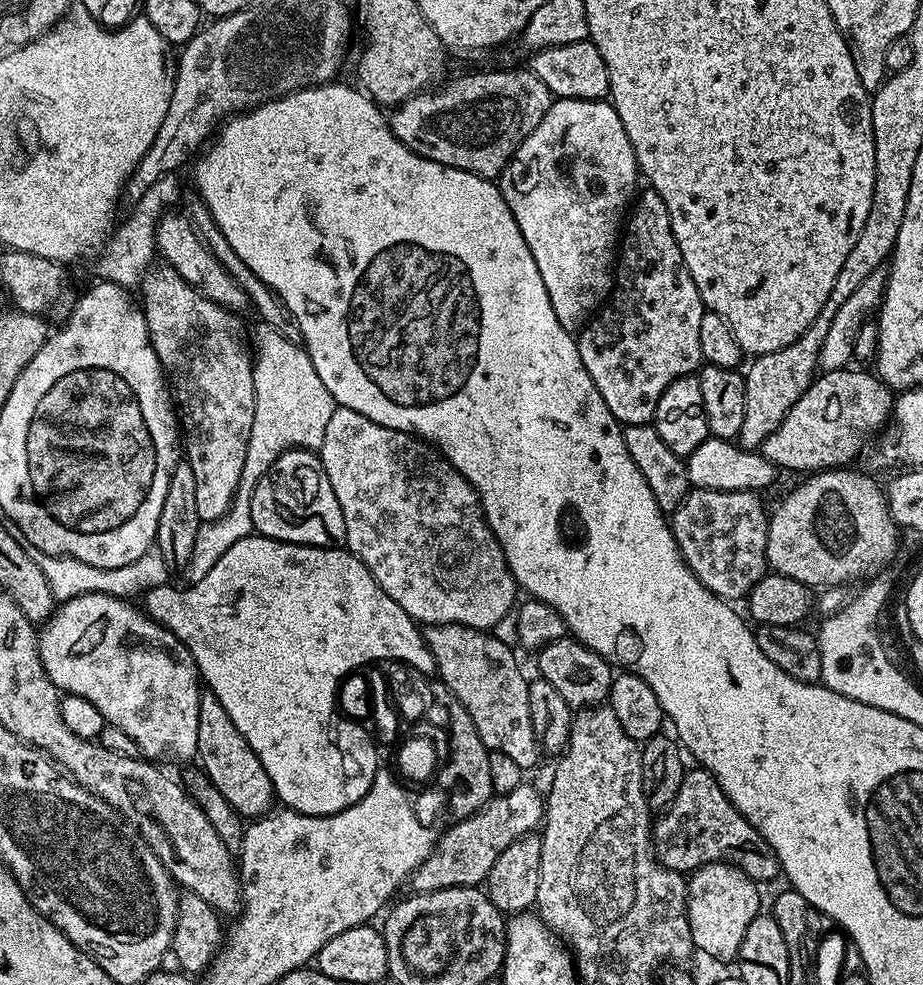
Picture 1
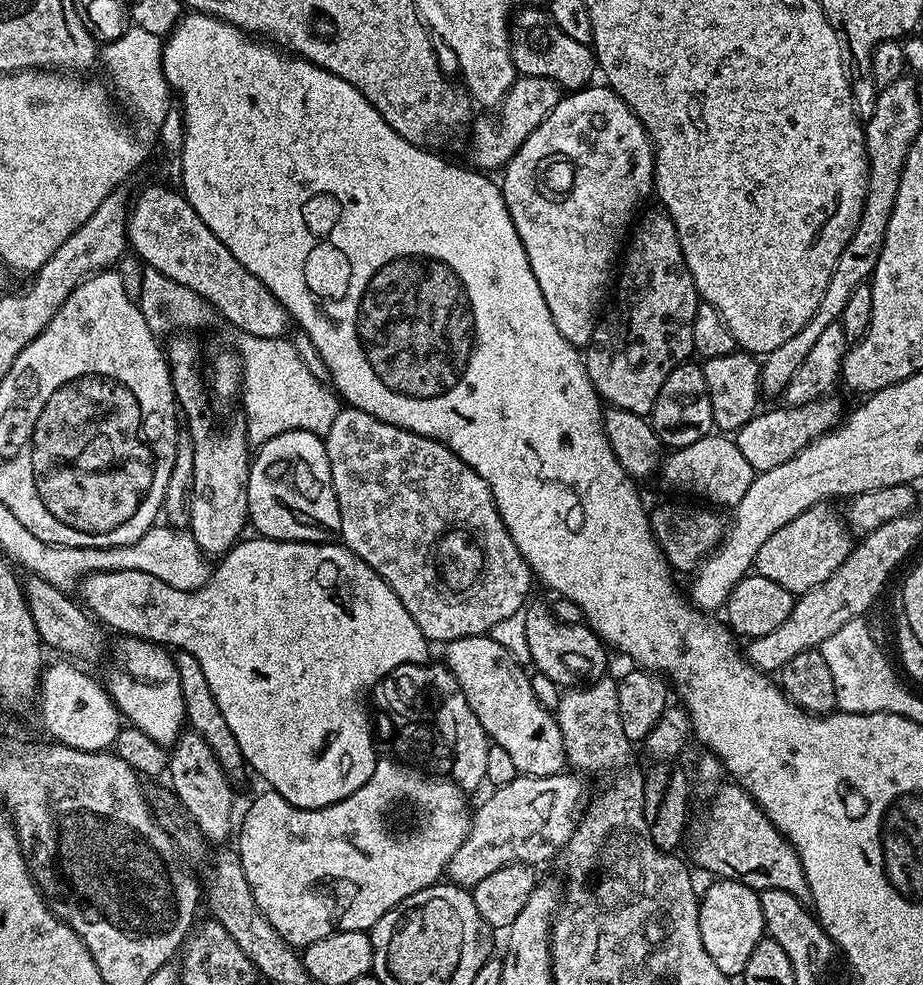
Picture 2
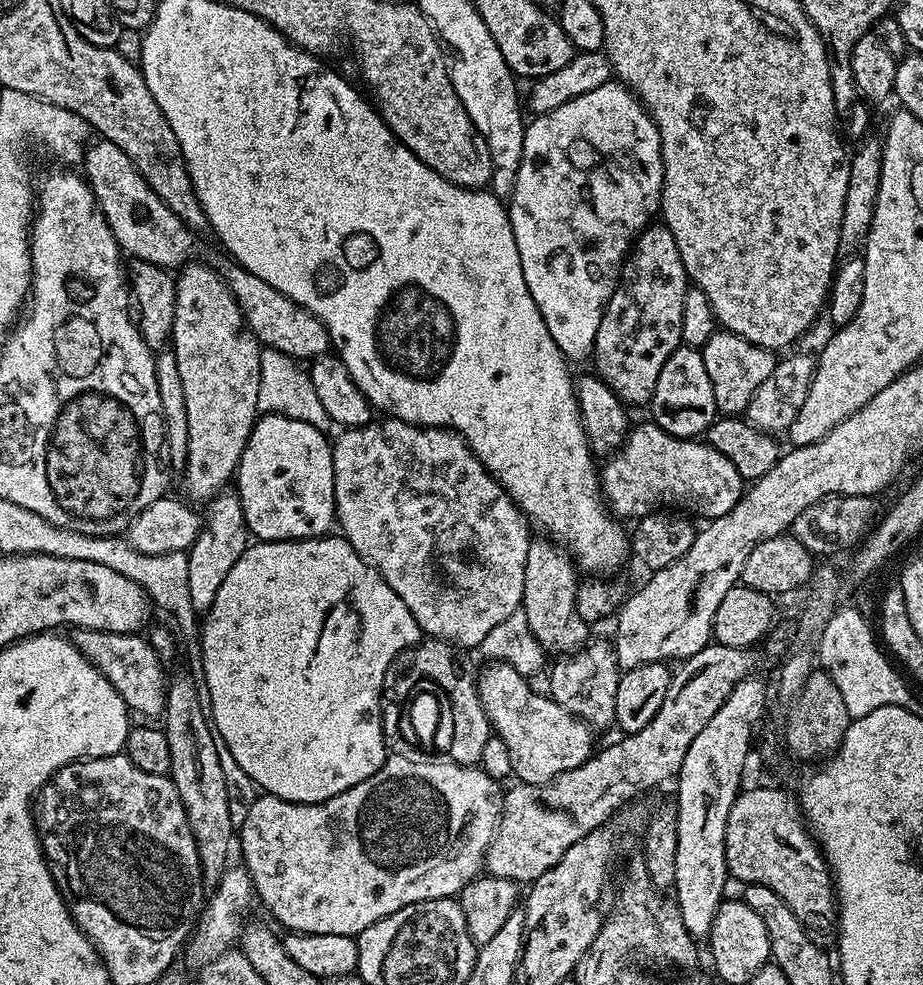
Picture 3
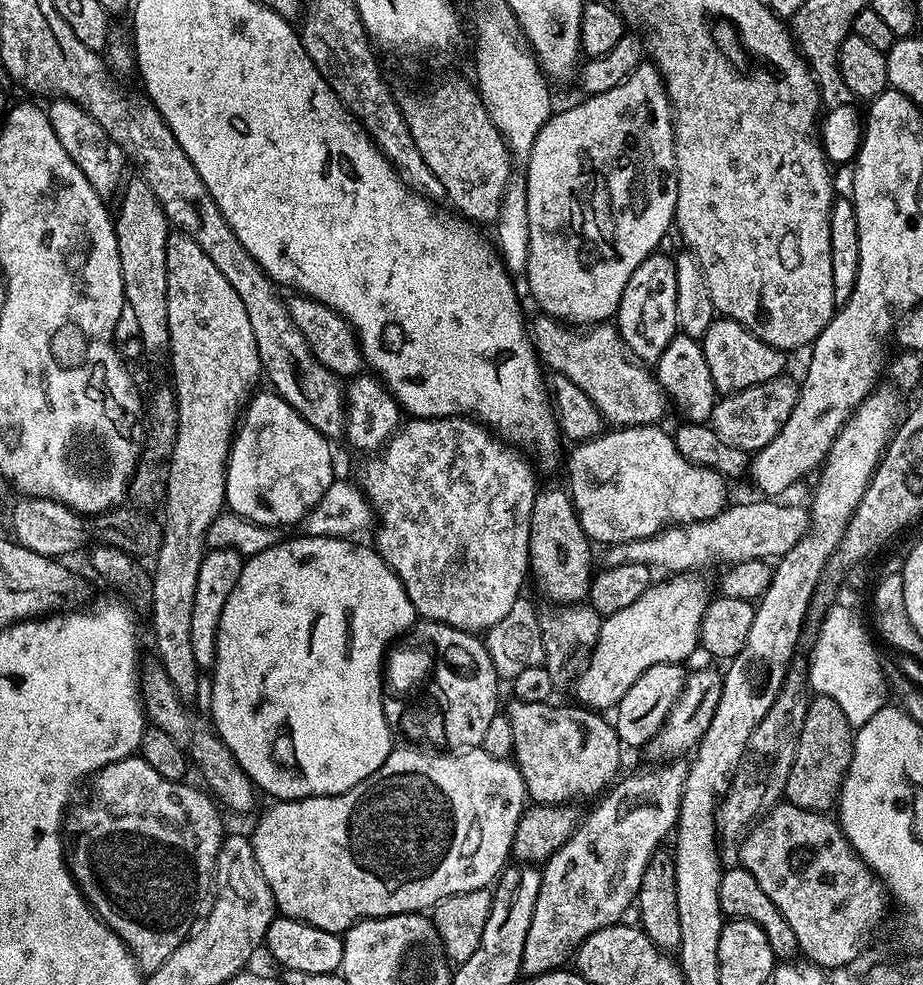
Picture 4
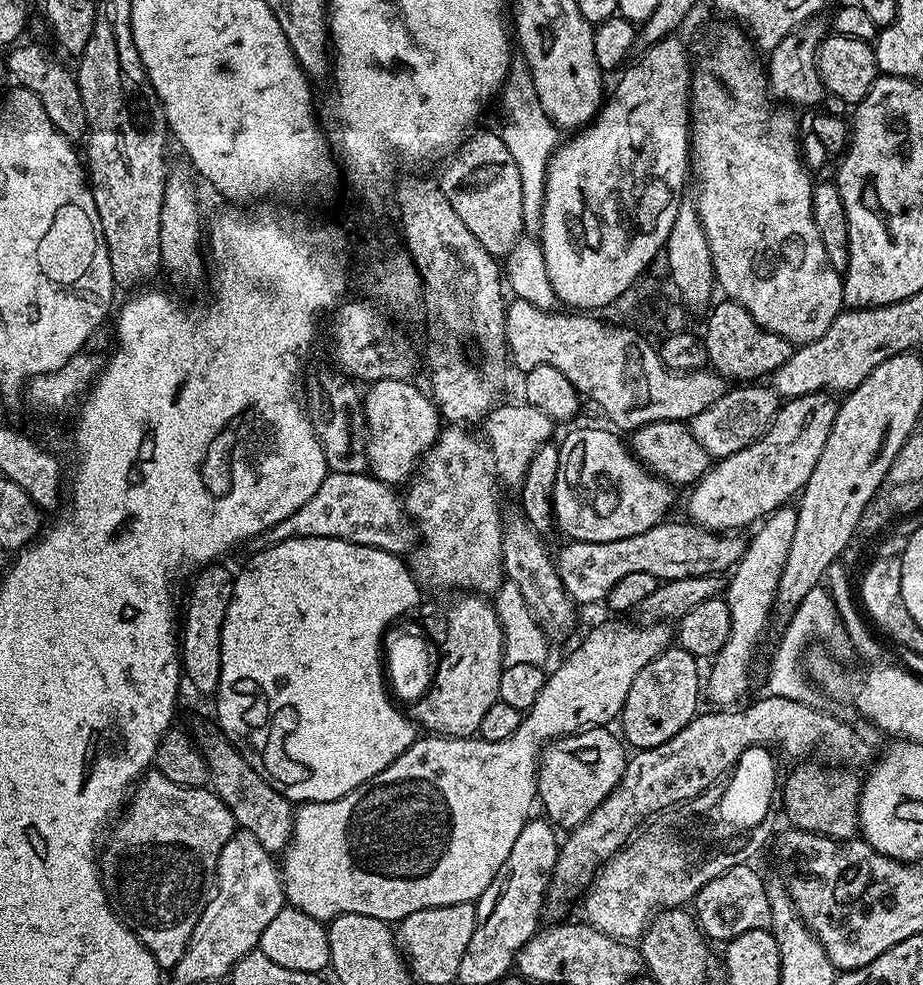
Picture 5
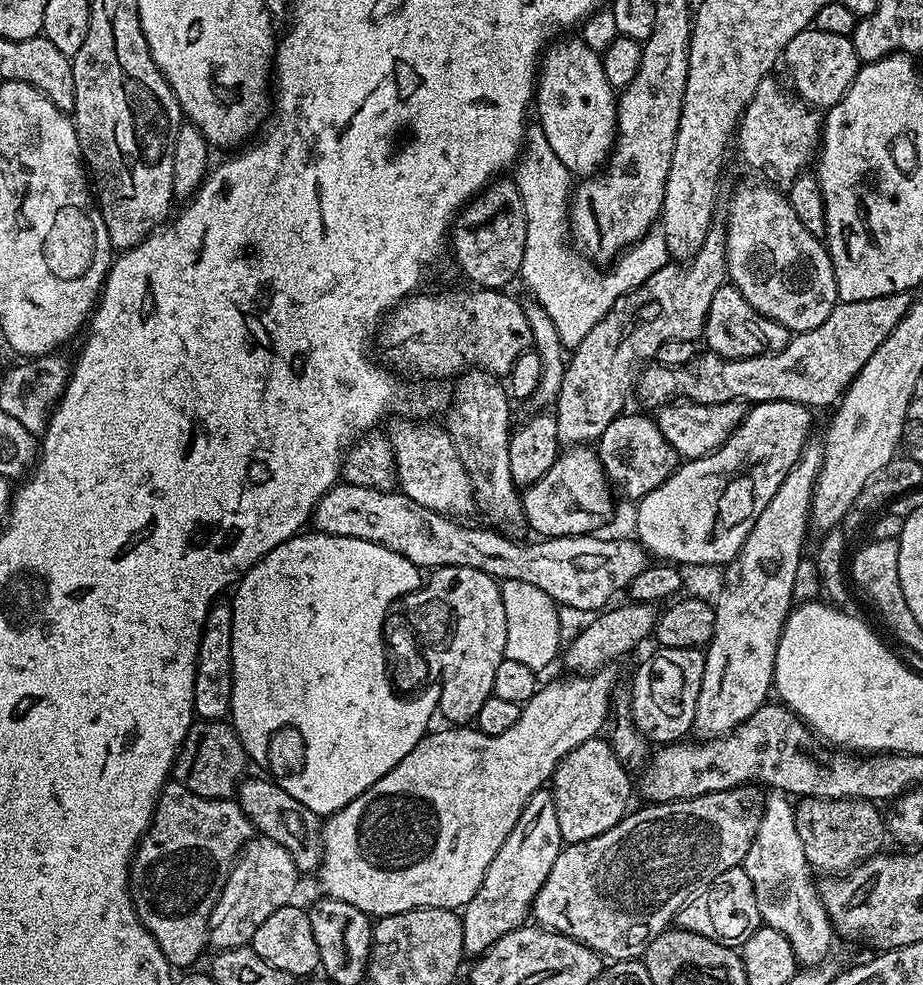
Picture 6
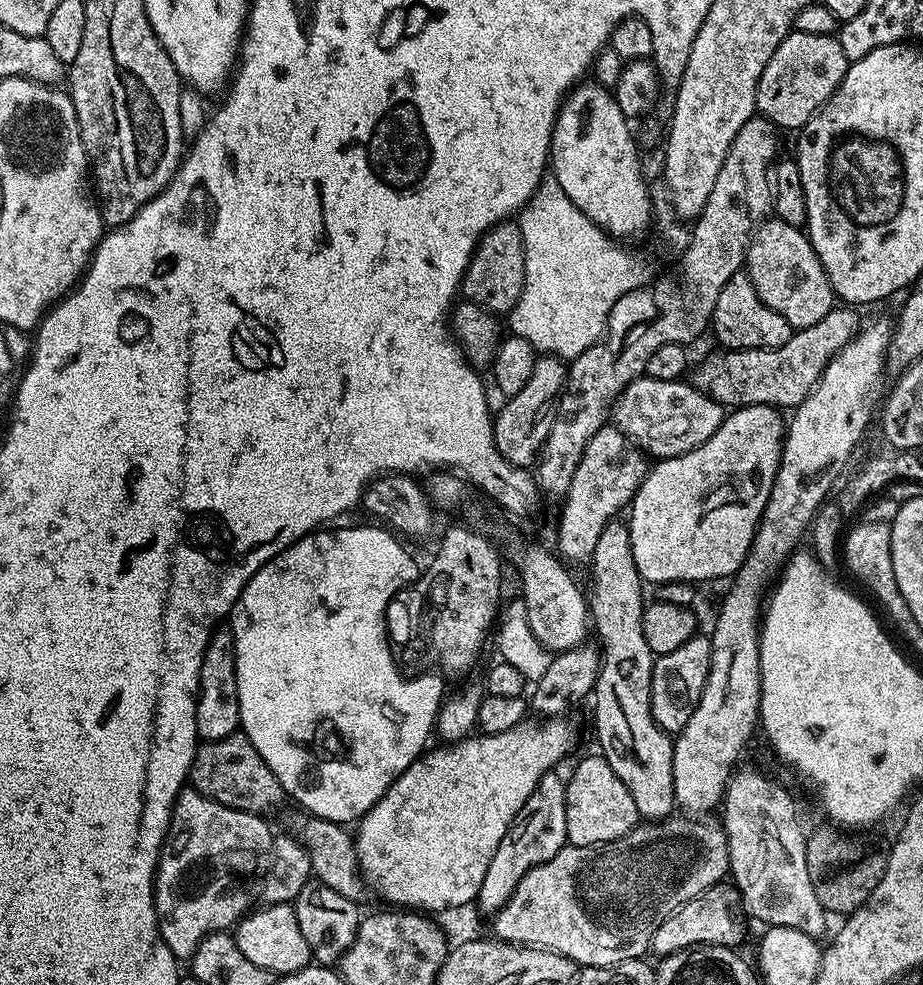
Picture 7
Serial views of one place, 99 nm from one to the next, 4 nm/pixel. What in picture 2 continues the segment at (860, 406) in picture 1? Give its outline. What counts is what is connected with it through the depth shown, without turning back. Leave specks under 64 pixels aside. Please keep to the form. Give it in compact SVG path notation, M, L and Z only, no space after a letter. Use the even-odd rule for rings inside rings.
M825 394L819 399L811 400L805 404L779 407L774 409L773 412L761 411L754 418L750 418L750 422L746 422L746 426L742 426L734 433L738 450L742 450L746 462L750 462L753 473L759 474L766 470L774 470L774 466L782 466L782 462L790 462L790 458L794 458L805 446L812 443L819 436L824 435L825 432L831 432L842 420L842 412L840 416L840 400L836 397L836 394Z

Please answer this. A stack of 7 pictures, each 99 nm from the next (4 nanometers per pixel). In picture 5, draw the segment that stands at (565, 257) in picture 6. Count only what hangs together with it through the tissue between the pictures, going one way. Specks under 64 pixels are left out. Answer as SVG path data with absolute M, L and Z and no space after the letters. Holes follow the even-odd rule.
M515 61L509 69L499 100L504 112L504 126L498 135L506 143L506 148L510 151L520 175L524 230L534 234L540 228L541 210L545 198L545 172L548 169L549 158L559 145L560 132L542 110L533 79L530 78L528 67L523 61Z

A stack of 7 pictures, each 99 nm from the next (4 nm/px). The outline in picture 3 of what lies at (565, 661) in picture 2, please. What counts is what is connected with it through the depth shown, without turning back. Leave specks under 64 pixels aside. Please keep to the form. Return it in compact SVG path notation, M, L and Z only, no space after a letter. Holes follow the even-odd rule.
M551 538L529 539L526 554L526 578L522 594L522 609L529 623L530 631L545 653L571 654L579 652L589 643L590 626L578 618L576 610L576 590L578 569L567 548L560 547Z

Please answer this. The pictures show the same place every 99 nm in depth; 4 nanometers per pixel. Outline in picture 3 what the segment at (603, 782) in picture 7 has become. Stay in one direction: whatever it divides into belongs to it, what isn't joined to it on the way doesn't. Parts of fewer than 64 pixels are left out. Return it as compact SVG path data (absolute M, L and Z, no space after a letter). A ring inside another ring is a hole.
M492 662L479 669L476 685L493 733L506 742L512 776L522 784L548 784L592 759L593 731L558 702L530 690L528 677L508 664Z

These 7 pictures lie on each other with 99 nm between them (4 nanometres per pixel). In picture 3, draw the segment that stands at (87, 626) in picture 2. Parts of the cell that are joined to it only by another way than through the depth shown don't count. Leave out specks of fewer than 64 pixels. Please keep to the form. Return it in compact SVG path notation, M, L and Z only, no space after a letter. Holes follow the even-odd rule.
M89 628L77 631L76 649L122 694L126 706L140 718L163 717L169 681L164 680L165 665L161 663L148 638L135 632L103 632Z

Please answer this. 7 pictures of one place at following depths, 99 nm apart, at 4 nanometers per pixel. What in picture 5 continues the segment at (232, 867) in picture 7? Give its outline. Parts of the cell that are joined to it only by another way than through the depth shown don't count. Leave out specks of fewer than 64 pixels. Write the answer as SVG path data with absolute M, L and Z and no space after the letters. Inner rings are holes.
M149 770L136 781L134 795L115 824L98 864L104 893L124 925L154 954L158 966L175 969L216 891L218 858L222 846L238 831L236 820L207 787L178 786L166 774Z

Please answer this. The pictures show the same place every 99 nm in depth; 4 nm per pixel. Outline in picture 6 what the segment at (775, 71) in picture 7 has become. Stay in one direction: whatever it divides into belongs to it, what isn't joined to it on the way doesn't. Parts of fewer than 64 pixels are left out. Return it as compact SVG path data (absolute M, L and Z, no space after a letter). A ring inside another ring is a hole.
M815 26L805 28L788 43L782 64L788 67L788 76L792 79L791 91L805 105L816 110L833 108L844 97L862 67L851 36L826 34Z

